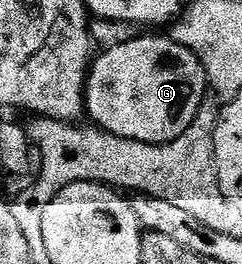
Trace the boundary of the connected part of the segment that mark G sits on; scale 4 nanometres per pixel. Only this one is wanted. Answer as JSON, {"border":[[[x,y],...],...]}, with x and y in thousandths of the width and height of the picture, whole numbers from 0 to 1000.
{"border":[[[562,133],[496,174],[426,189],[384,227],[364,269],[364,303],[347,314],[347,394],[360,439],[368,447],[380,439],[397,455],[384,462],[442,504],[541,534],[583,534],[607,549],[682,549],[736,527],[736,511],[752,511],[769,481],[802,466],[855,352],[860,288],[802,193],[752,178],[752,163],[715,155],[694,133],[678,140]]]}

